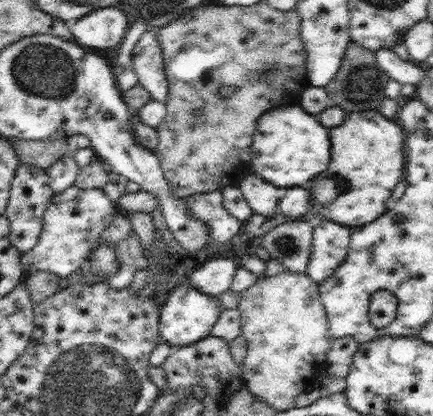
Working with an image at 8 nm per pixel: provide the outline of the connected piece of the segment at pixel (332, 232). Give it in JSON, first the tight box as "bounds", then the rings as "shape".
{"bounds":[306,217,353,283],"shape":[[[316,217],[312,227],[312,255],[310,263],[306,267],[306,273],[317,283],[324,283],[324,279],[332,277],[336,273],[340,263],[344,263],[350,247],[350,239],[353,228],[334,223],[324,217]]]}

